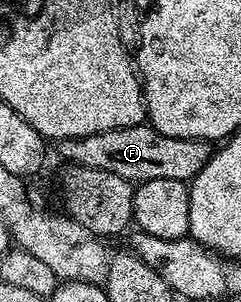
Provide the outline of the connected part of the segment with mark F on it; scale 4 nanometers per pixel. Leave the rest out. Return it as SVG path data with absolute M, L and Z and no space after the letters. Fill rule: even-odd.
M147 122L133 127L110 129L106 133L94 133L90 137L61 139L58 147L61 157L66 161L65 164L118 173L118 177L133 185L155 179L188 183L195 175L202 173L214 150L209 140L166 137L155 131Z

